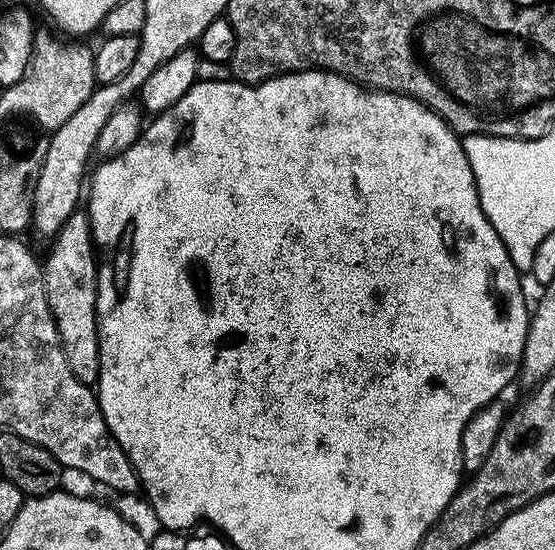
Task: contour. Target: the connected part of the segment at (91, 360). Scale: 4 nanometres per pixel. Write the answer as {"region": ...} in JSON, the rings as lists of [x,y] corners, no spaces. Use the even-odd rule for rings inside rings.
{"region":[[[84,211],[78,212],[63,226],[61,233],[52,241],[53,249],[49,252],[49,261],[44,261],[47,302],[51,302],[51,314],[57,323],[61,335],[61,348],[65,351],[67,366],[79,382],[90,386],[96,385],[101,378],[101,331],[97,321],[97,295],[99,294],[99,249],[93,242],[93,224]]]}

